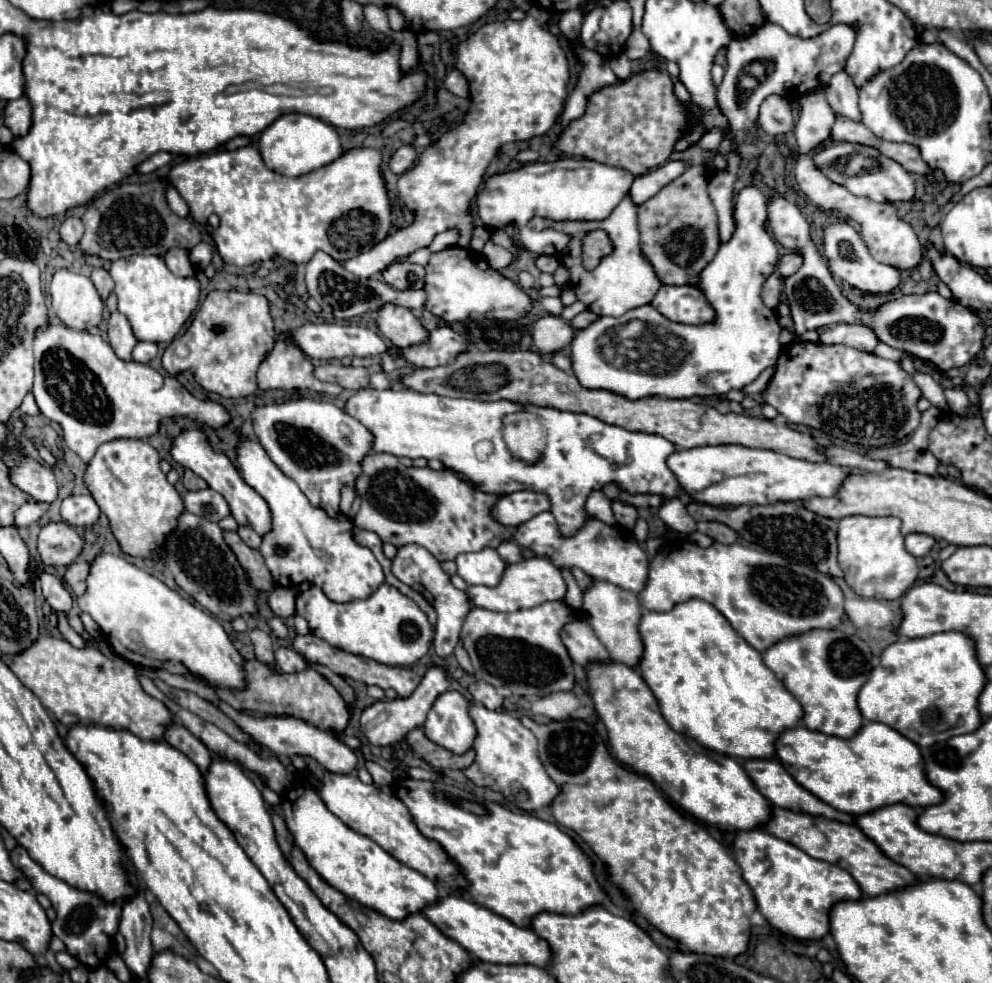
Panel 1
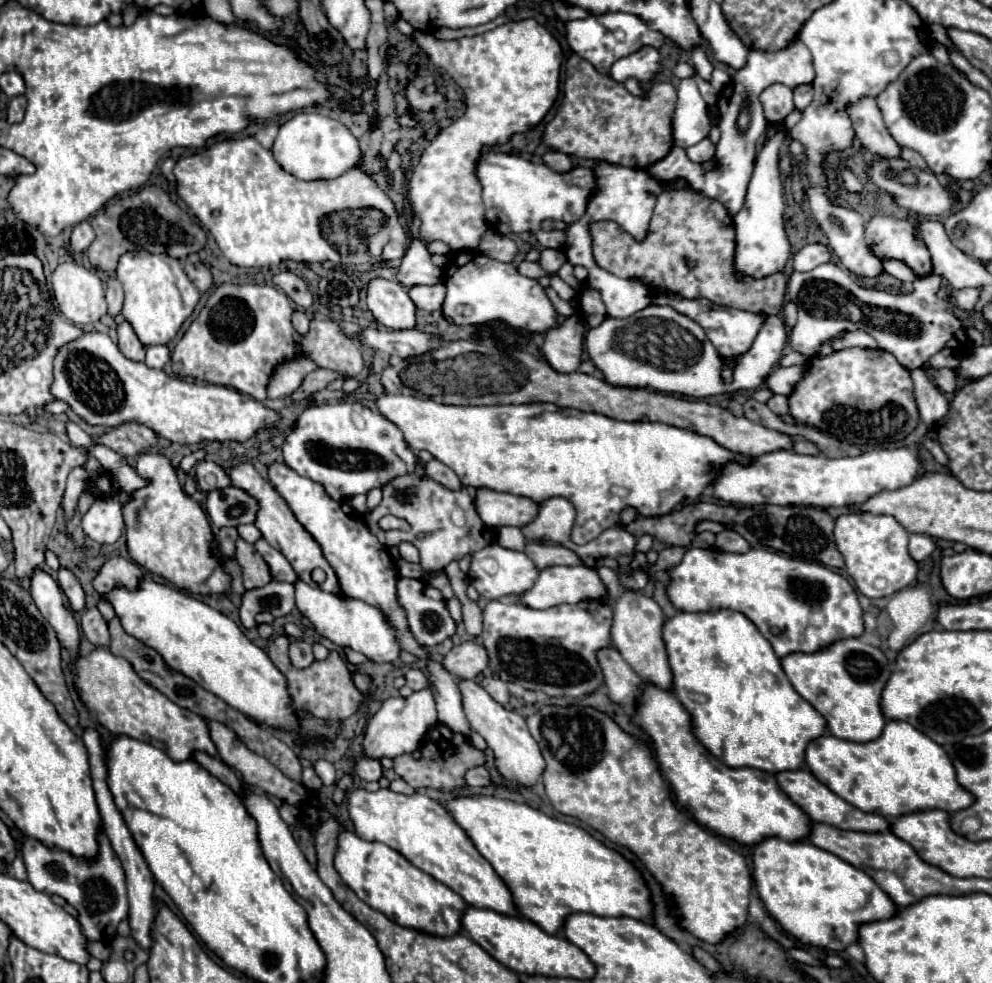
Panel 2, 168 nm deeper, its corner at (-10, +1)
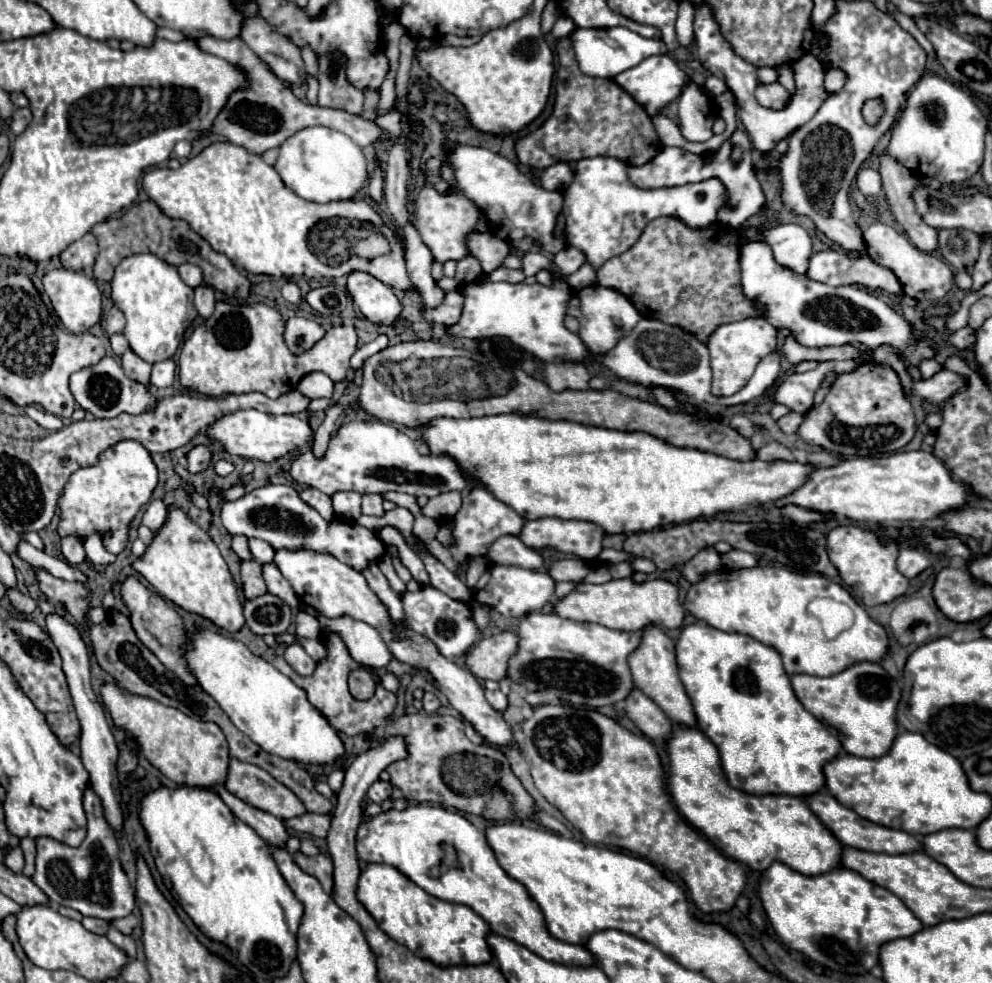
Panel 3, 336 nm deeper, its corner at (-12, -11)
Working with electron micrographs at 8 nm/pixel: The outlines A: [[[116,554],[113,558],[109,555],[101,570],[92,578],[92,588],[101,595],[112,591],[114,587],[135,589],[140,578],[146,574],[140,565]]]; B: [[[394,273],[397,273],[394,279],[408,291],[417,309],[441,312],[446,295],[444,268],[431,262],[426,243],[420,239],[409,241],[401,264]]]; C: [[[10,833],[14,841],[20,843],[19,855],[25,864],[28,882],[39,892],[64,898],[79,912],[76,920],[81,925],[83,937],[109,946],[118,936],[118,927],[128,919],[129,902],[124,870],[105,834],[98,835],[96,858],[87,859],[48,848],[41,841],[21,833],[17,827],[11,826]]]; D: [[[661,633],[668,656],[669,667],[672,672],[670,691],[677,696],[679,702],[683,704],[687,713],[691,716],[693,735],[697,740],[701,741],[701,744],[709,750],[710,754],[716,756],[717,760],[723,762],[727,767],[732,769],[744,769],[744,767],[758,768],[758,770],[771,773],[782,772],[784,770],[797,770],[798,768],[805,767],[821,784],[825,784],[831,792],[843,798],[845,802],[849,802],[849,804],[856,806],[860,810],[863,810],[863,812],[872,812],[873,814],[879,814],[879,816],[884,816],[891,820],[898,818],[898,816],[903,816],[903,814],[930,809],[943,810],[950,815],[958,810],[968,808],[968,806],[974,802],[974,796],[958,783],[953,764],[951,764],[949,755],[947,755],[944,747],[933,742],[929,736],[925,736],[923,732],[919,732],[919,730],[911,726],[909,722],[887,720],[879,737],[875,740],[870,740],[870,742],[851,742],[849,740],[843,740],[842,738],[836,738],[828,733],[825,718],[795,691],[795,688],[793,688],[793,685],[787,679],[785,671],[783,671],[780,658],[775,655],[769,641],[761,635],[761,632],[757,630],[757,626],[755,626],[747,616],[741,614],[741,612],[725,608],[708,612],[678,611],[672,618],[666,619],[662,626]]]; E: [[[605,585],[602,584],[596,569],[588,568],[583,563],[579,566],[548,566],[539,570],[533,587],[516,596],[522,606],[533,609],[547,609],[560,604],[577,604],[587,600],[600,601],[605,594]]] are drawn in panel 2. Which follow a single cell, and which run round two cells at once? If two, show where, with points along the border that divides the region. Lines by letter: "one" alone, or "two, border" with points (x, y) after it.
A: one
B: two, border (443, 283), (417, 284), (412, 285), (407, 290)
C: one
D: two, border (826, 732), (815, 737), (806, 745), (803, 758), (804, 766)
E: one

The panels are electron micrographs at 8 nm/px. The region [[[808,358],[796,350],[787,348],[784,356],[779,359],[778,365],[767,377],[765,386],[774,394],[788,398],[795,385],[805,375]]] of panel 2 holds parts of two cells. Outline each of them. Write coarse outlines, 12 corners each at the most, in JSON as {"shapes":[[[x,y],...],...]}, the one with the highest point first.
{"shapes":[[[787,348],[777,366],[806,365],[808,358]],[[806,365],[774,367],[765,386],[788,398]]]}

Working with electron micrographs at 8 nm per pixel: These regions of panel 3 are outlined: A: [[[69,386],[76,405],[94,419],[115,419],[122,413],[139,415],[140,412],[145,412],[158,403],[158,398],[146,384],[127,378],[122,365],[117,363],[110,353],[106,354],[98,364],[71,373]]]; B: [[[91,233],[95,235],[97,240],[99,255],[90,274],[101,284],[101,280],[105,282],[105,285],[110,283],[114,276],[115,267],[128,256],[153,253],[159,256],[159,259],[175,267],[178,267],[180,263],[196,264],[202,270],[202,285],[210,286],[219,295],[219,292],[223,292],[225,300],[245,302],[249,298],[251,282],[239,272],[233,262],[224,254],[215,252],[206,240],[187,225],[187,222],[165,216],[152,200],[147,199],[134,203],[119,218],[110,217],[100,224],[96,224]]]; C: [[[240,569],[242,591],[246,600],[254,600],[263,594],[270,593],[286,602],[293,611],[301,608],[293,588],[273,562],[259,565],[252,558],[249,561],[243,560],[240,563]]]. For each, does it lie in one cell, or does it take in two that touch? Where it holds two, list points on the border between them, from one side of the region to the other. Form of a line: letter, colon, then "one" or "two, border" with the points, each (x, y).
A: one
B: one
C: two, border (262, 565), (261, 574), (268, 592)

